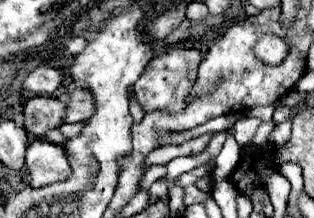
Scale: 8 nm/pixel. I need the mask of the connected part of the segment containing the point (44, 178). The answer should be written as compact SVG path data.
M33 140L25 156L27 180L33 188L41 188L59 180L65 180L71 174L65 152L51 142Z

